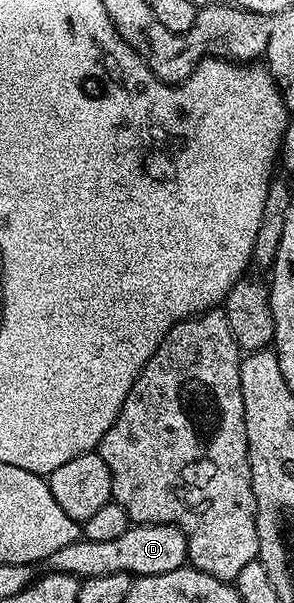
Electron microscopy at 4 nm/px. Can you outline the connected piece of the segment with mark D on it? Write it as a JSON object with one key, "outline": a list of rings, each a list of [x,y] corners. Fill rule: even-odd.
{"outline":[[[139,523],[132,525],[116,541],[92,541],[80,537],[72,545],[64,545],[48,560],[50,571],[73,575],[81,581],[88,577],[104,577],[110,573],[124,573],[131,577],[172,573],[172,569],[187,566],[186,534],[171,523]]]}

